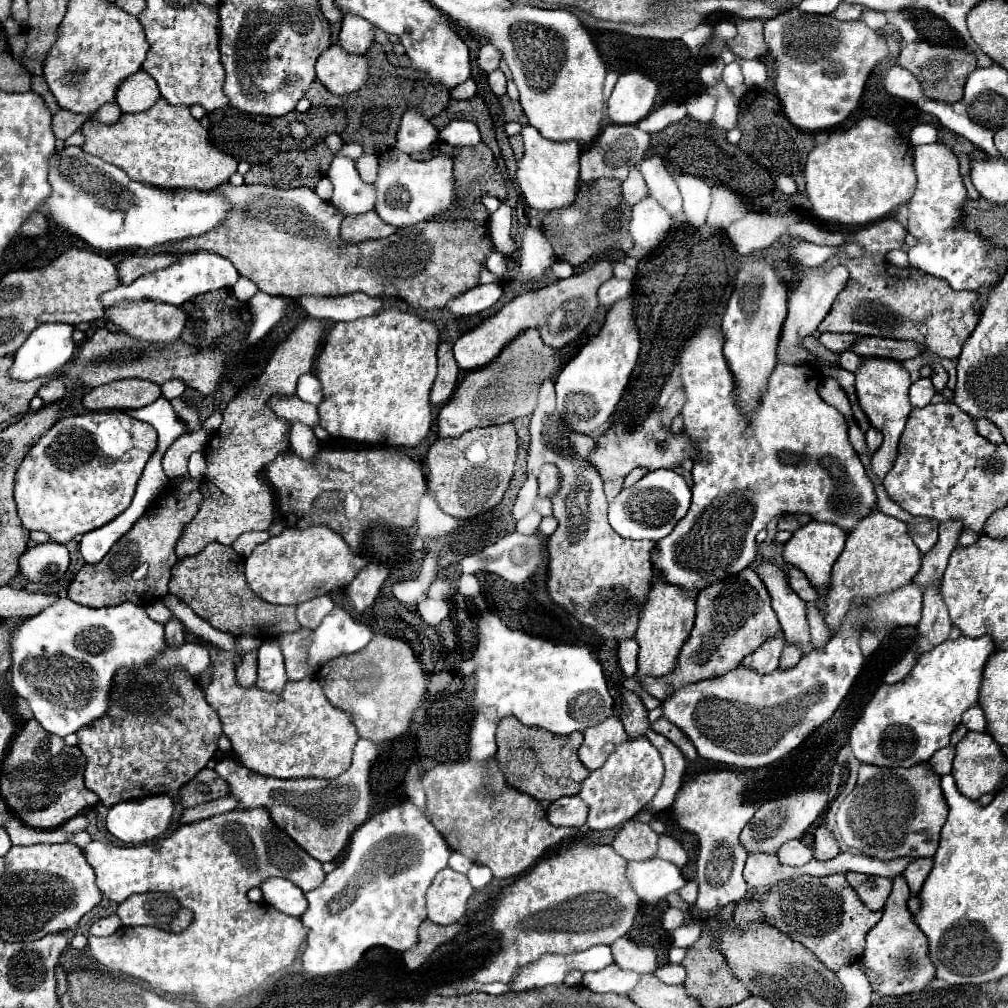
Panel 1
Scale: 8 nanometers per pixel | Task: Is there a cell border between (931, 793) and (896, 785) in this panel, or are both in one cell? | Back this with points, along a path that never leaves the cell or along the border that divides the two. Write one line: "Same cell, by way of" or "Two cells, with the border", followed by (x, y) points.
Same cell, by way of (929, 797)

